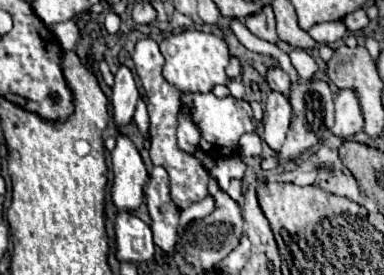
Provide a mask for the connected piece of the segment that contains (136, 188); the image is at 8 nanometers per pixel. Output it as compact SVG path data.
M129 135L117 137L117 145L111 151L111 161L115 173L111 199L119 211L133 211L143 201L143 185L149 175L137 145Z

